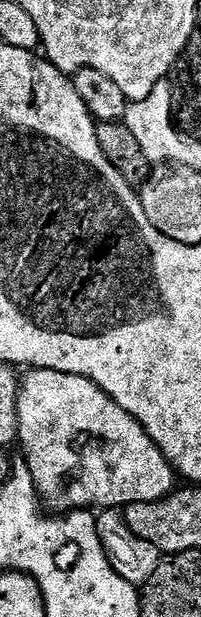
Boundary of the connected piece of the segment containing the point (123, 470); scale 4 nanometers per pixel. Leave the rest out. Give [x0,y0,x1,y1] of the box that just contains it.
[16,368,177,514]

